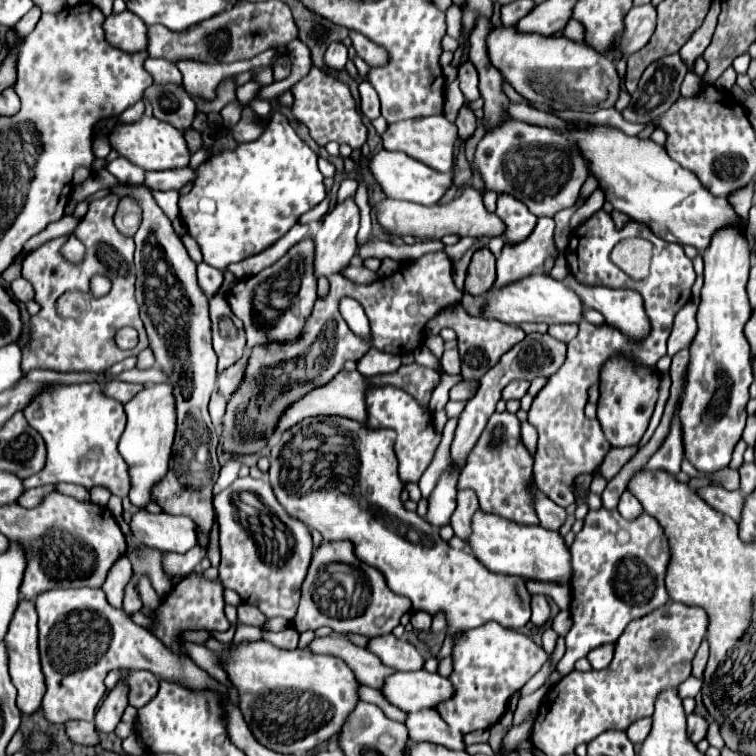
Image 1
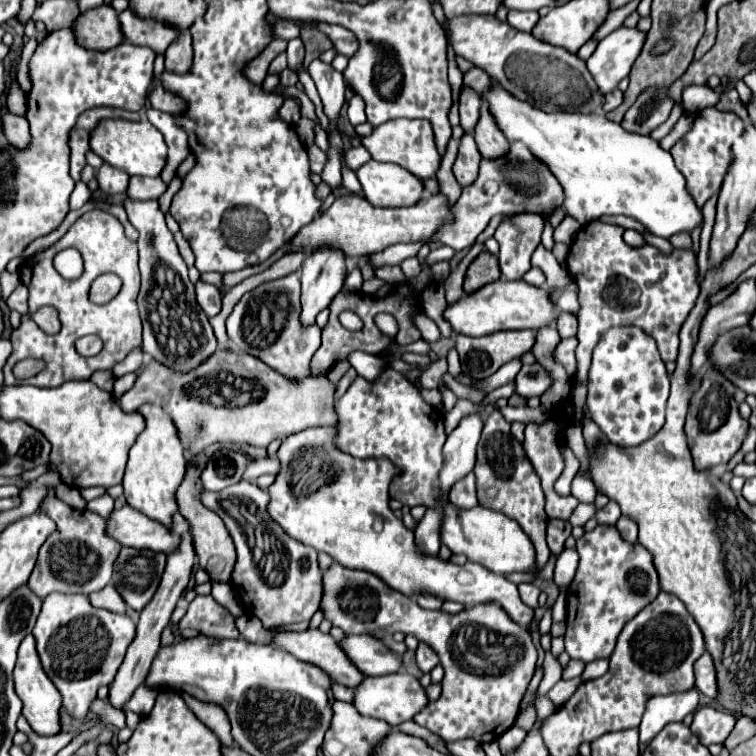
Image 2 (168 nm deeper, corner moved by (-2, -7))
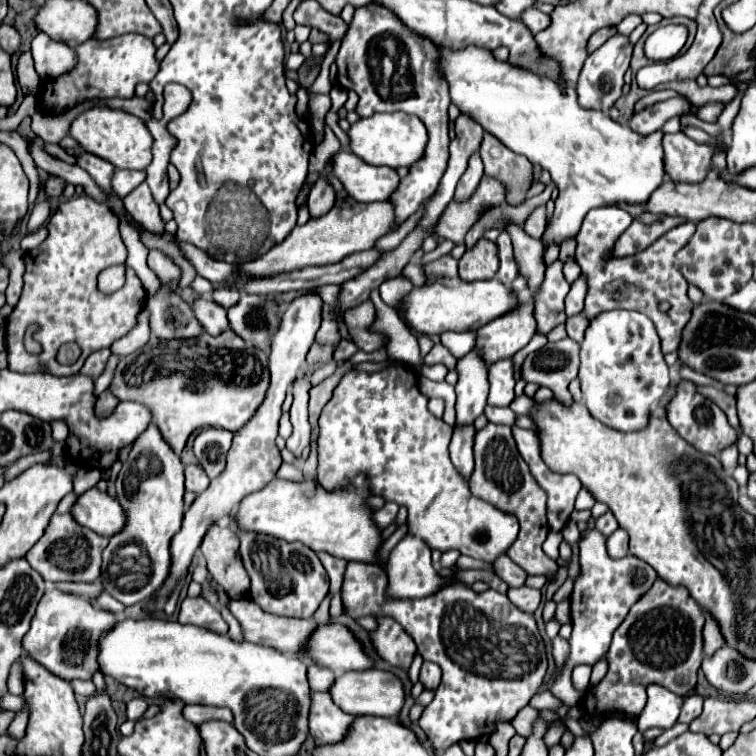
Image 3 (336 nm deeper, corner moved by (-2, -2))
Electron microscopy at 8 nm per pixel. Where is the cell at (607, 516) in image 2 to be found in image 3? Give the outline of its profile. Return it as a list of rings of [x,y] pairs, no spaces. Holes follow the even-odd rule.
[[[610,510],[596,520],[596,530],[600,530],[604,536],[610,536],[616,528],[618,528],[618,522]]]

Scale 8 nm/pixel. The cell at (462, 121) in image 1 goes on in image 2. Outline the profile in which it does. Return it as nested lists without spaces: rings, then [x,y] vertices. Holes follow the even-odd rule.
[[[464,135],[460,149],[458,149],[458,159],[454,163],[454,175],[460,183],[460,187],[468,187],[478,179],[480,161],[482,161],[482,155],[474,143],[474,137]]]

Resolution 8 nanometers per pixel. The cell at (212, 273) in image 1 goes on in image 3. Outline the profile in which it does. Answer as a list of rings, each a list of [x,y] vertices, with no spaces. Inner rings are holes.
[[[198,296],[194,300],[194,314],[200,320],[200,324],[206,328],[206,332],[212,336],[218,336],[228,328],[226,310],[214,300],[206,300],[206,298]]]

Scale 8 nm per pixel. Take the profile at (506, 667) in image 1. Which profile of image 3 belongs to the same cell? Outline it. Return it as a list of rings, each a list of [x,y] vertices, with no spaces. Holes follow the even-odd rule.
[[[348,562],[342,582],[342,604],[350,618],[362,616],[392,616],[416,642],[418,652],[424,660],[436,662],[442,668],[442,682],[436,690],[434,700],[424,708],[418,726],[426,732],[428,740],[436,750],[446,750],[460,740],[488,738],[494,732],[498,720],[510,722],[518,710],[522,710],[530,698],[538,692],[548,668],[546,650],[536,622],[530,614],[518,610],[504,594],[496,590],[472,592],[468,586],[452,584],[440,590],[436,596],[420,600],[386,598],[386,572],[378,564]]]

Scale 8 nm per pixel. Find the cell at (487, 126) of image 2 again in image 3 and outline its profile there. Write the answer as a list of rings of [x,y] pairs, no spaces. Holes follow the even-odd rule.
[[[484,132],[478,152],[484,162],[484,174],[502,180],[508,188],[506,202],[510,206],[518,206],[526,190],[532,186],[532,164],[524,156],[508,150],[502,142],[498,142],[496,136],[488,132]]]

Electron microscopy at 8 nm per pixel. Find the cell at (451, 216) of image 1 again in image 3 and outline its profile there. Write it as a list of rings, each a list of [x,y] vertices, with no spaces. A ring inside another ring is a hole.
[[[348,196],[338,198],[328,214],[322,214],[320,218],[310,218],[304,226],[296,226],[282,244],[276,244],[256,260],[242,264],[240,270],[254,276],[270,276],[270,274],[290,272],[306,266],[334,264],[346,258],[348,254],[374,248],[374,244],[382,236],[390,234],[394,226],[396,226],[396,214],[390,202],[362,204],[362,202],[352,202],[352,198]]]

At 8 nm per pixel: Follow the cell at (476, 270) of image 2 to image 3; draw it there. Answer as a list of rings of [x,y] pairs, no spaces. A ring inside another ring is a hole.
[[[482,238],[482,240],[478,240],[478,244],[472,250],[466,250],[466,254],[462,256],[460,278],[466,282],[490,280],[496,276],[498,266],[500,266],[498,246],[486,238]]]

